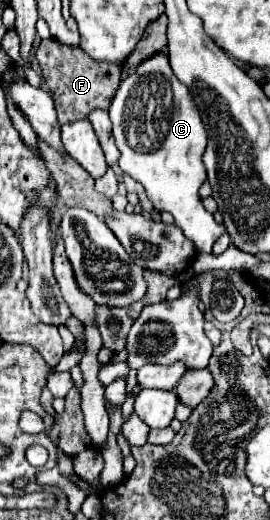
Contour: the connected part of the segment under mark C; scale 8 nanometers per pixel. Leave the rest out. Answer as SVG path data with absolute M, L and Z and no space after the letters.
M154 54L152 58L144 60L134 72L130 72L122 80L108 112L110 112L110 120L114 126L116 146L122 154L120 156L122 172L130 174L136 182L140 182L144 186L150 202L154 204L154 208L158 212L170 212L174 216L174 224L184 232L186 238L190 238L194 242L198 252L202 252L202 254L212 252L212 244L224 232L224 226L214 222L214 216L204 210L200 196L198 196L198 188L206 180L202 156L206 150L208 134L206 134L206 128L198 114L198 108L192 102L188 88L178 82L178 78L174 76L174 72L168 64L168 58L164 54Z

